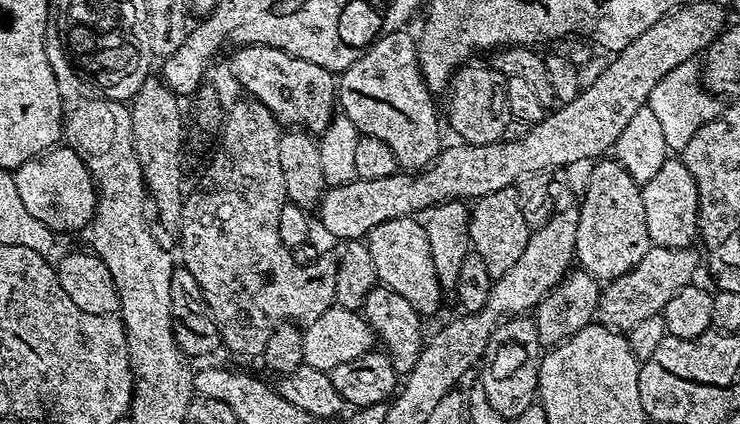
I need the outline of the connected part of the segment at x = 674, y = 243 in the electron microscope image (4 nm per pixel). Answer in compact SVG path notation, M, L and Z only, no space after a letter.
M668 159L662 170L643 185L642 191L653 245L658 248L693 247L700 236L700 190L683 159Z

